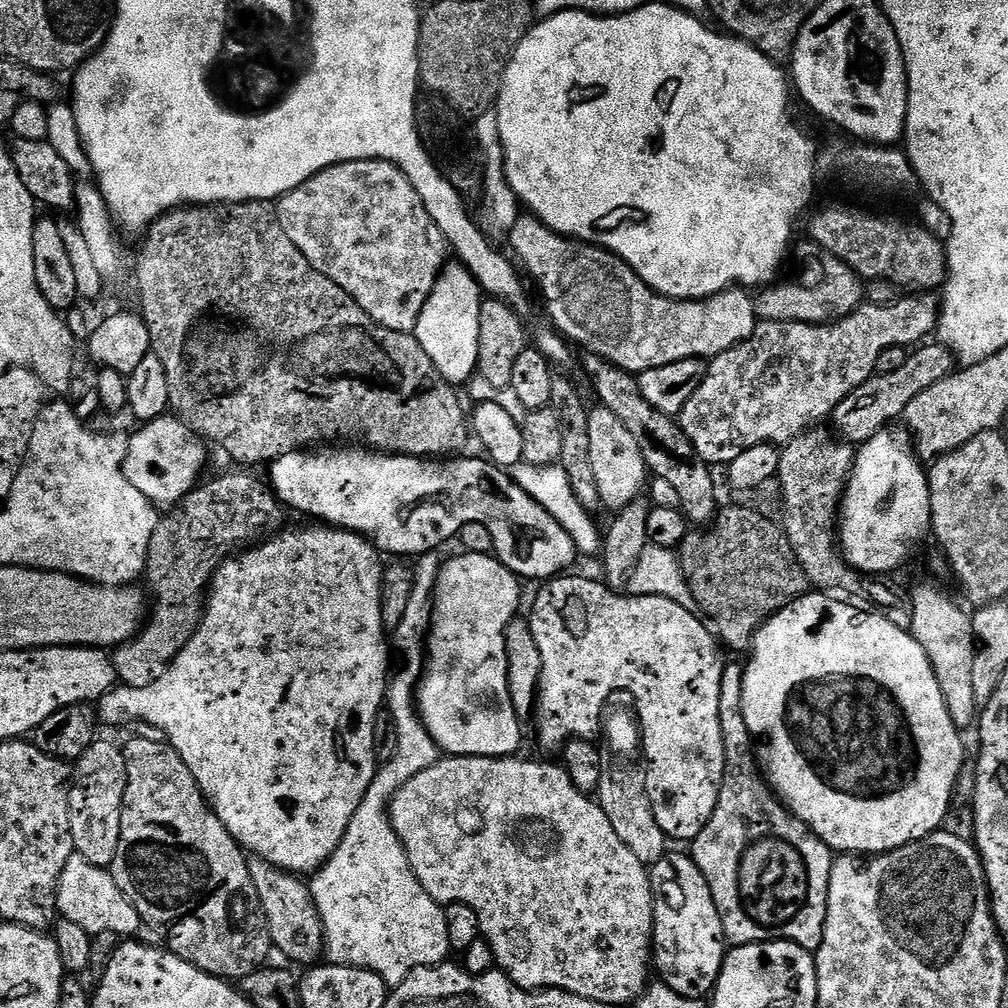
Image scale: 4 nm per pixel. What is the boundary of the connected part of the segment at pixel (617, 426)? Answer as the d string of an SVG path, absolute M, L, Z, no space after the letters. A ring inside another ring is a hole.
M596 406L588 413L588 433L590 434L590 466L594 470L594 479L598 482L600 503L605 509L619 510L627 504L641 499L650 473L644 464L642 450L634 442L634 434L618 422L618 417L602 406Z

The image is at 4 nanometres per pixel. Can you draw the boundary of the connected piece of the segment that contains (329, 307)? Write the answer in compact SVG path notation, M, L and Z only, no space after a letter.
M247 200L241 204L202 204L199 206L185 206L182 208L173 208L172 211L164 213L152 223L146 230L144 241L140 244L140 253L136 256L136 288L140 291L140 308L139 315L143 316L146 326L150 330L150 338L152 339L152 352L158 358L162 358L162 366L166 369L166 382L170 385L170 408L175 415L179 416L197 436L203 438L209 445L217 444L226 455L232 460L237 460L237 465L248 466L244 464L264 464L271 465L273 460L282 458L291 452L311 449L313 446L336 446L343 442L348 446L363 446L369 450L375 450L385 454L394 456L419 456L421 458L452 458L464 448L468 436L470 440L470 420L464 416L464 408L460 405L460 396L455 387L446 382L446 378L442 378L442 374L438 374L438 370L434 366L434 362L430 362L430 354L426 354L426 350L422 350L422 346L417 342L415 335L411 332L399 332L398 330L390 330L386 326L382 326L378 322L374 322L370 318L370 314L366 314L366 310L362 310L362 306L358 306L358 302L354 302L354 298L350 298L350 294L346 294L346 290L342 290L342 286L338 286L334 282L330 282L330 278L326 278L326 274L322 274L318 270L314 270L314 266L310 266L310 262L306 262L306 258L302 254L302 250L298 250L298 246L294 246L294 242L290 242L290 234L286 234L286 230L282 230L282 222L276 213L276 204L266 200Z

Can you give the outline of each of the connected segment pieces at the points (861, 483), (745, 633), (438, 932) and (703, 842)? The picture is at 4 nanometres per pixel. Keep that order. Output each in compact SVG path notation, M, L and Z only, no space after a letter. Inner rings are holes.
M885 430L874 434L874 438L867 440L865 444L856 448L856 461L852 467L852 477L848 480L848 487L844 494L844 499L840 506L840 515L838 520L838 544L842 549L845 558L849 564L861 574L888 574L884 572L892 572L895 568L900 568L908 560L908 555L923 542L929 539L932 532L932 511L930 510L930 486L928 485L928 473L925 465L914 451L913 441L910 439L907 431L892 432L893 430Z
M721 507L710 526L703 530L689 531L679 546L678 555L680 569L692 587L695 607L710 621L719 643L725 649L733 648L736 652L747 653L761 626L771 616L792 605L799 596L805 595L810 588L783 527L752 508Z
M425 554L415 561L414 590L410 594L410 603L406 606L406 615L402 618L402 622L394 630L394 663L390 668L388 677L388 688L384 691L384 702L386 710L390 713L397 726L398 746L394 752L394 756L388 761L381 763L376 769L376 777L370 782L370 786L366 790L366 794L362 798L362 802L358 806L358 810L354 814L354 818L350 818L350 826L346 826L346 834L342 838L338 847L334 850L332 857L326 861L324 865L318 869L310 880L310 889L312 891L312 902L316 907L317 914L320 915L320 925L324 928L324 952L327 959L334 964L347 964L349 968L365 968L374 974L378 974L388 985L395 986L404 981L415 968L429 968L435 964L445 963L450 956L450 938L446 934L446 914L444 908L437 900L430 898L430 894L426 894L426 890L418 882L418 878L414 874L414 870L410 866L410 862L406 858L406 850L402 846L402 842L398 838L396 831L392 828L392 822L388 819L388 807L392 805L394 794L398 794L398 790L402 790L402 786L406 786L406 782L410 782L410 778L414 778L414 774L422 774L422 770L426 770L430 766L434 766L436 761L441 759L442 753L440 747L434 742L434 738L430 738L430 734L426 730L424 723L420 721L420 714L416 706L416 689L420 683L420 678L424 670L424 662L426 659L426 641L428 639L428 630L432 626L432 601L436 595L436 580L440 576L441 557L436 554Z
M725 663L722 694L718 694L724 783L714 814L691 841L690 855L710 886L729 945L789 940L814 954L824 937L834 853L784 807L766 783L742 714L743 681L744 664Z

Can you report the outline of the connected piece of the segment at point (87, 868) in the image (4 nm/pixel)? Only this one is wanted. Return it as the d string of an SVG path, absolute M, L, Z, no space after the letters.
M75 854L68 859L60 875L60 881L56 887L56 907L63 919L69 920L74 926L82 926L82 930L86 930L92 936L101 934L102 931L113 931L119 938L132 938L137 935L136 931L141 931L142 928L138 910L134 910L134 906L124 897L122 890L118 890L111 871L108 868L94 866Z

